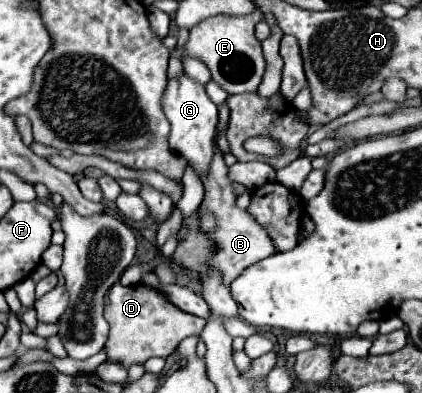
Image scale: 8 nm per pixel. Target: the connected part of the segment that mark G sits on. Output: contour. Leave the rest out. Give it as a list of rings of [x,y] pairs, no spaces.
[[[185,72],[177,78],[171,78],[165,90],[163,98],[163,110],[171,122],[171,136],[169,136],[169,146],[173,152],[185,156],[189,164],[193,166],[197,178],[203,182],[209,174],[209,166],[215,154],[215,132],[217,132],[217,106],[209,100],[205,92],[205,84],[197,84],[191,80]]]

